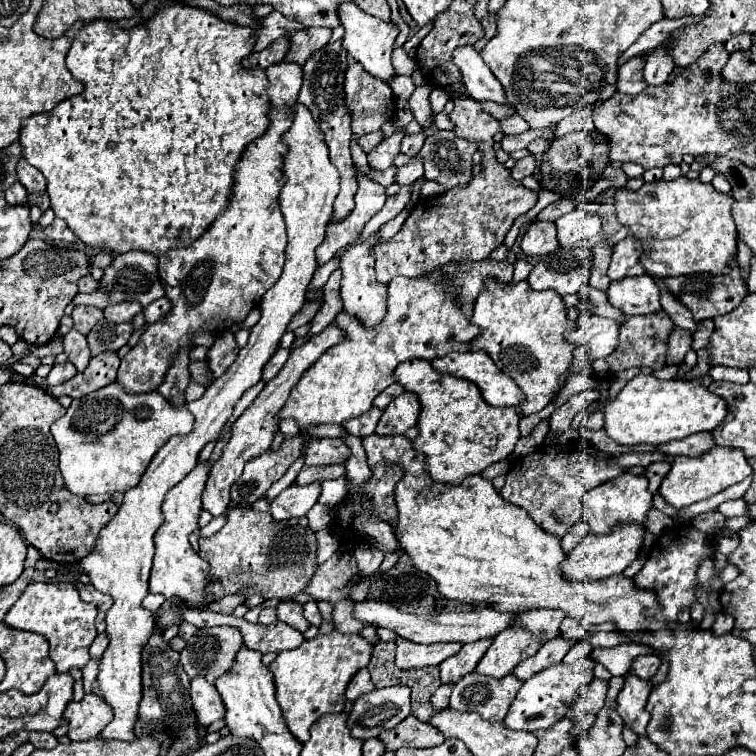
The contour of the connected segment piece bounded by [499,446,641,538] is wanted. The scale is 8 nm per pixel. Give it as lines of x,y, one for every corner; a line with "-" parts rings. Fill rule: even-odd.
547,446
517,460
517,464
507,472
507,482
499,494
507,502
523,508
545,532
563,538
563,534
567,534
567,530
581,520
581,496
639,462
639,454
635,452
611,456
597,448
591,448
589,452
571,446

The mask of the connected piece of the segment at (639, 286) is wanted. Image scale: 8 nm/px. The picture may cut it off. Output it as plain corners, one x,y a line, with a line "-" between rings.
643,274
639,278
623,278
623,282
613,282
607,296
611,306
623,310
629,316
661,310
659,288
649,274

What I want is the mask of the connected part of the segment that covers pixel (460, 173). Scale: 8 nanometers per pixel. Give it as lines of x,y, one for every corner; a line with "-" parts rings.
439,130
433,132
425,138
425,144
419,152
419,158
423,158
425,162
425,180
433,180
439,182
445,192
465,186
471,178
473,178
473,160
471,156
475,154
477,144
475,142
467,142
465,138
459,138
455,132
447,132
447,130

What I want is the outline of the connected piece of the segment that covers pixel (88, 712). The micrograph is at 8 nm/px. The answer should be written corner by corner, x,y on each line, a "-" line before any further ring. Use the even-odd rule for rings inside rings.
85,694
81,702
71,702
67,706
63,716
69,724
67,736
79,742
97,736
99,730
103,730
111,722
113,712
101,696

